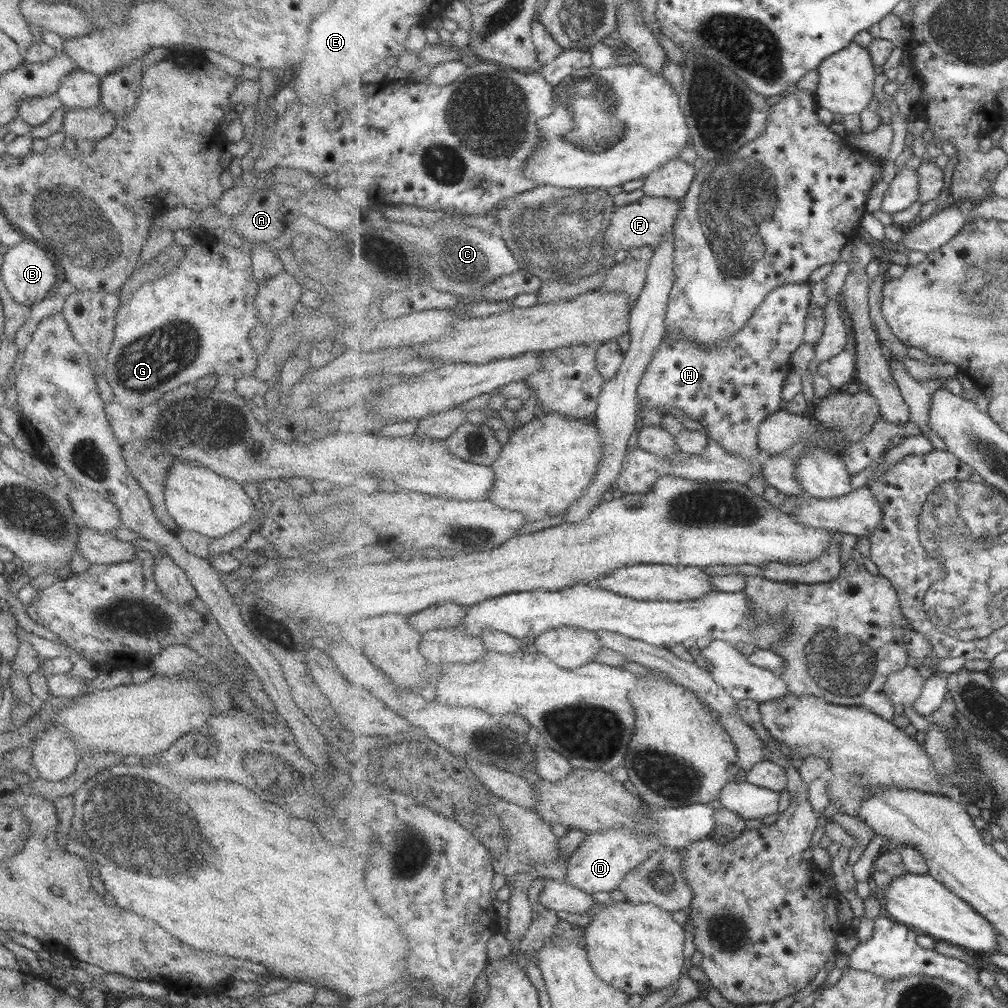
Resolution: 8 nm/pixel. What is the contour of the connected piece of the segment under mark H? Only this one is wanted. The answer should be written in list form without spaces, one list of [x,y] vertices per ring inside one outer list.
[[[809,282],[776,288],[755,310],[749,322],[727,342],[705,346],[689,340],[683,334],[666,332],[661,346],[655,352],[638,386],[640,402],[648,408],[655,409],[657,406],[676,406],[703,426],[702,430],[707,432],[707,438],[721,444],[729,453],[743,456],[752,464],[759,462],[762,450],[759,448],[757,436],[761,422],[783,409],[781,392],[791,372],[787,368],[791,368],[793,352],[804,344],[805,340],[811,288],[812,284]]]

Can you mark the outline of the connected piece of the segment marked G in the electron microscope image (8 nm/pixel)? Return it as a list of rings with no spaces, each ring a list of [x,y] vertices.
[[[209,240],[209,246],[207,244],[195,243],[184,247],[185,253],[181,261],[174,266],[170,272],[166,272],[164,276],[155,278],[153,281],[141,283],[135,291],[131,293],[125,299],[125,303],[119,306],[115,314],[115,326],[113,330],[113,340],[111,340],[111,346],[109,346],[109,352],[105,354],[105,368],[103,370],[104,379],[106,384],[110,386],[111,392],[114,397],[113,400],[117,401],[122,407],[129,409],[141,409],[143,405],[153,403],[155,399],[161,398],[161,395],[179,385],[185,383],[194,383],[198,378],[208,374],[219,374],[221,377],[229,380],[236,380],[239,377],[251,375],[256,362],[257,354],[251,349],[249,343],[249,330],[257,324],[257,311],[253,306],[253,294],[257,290],[257,284],[252,278],[251,260],[250,260],[250,248],[239,248],[233,250],[217,240]]]

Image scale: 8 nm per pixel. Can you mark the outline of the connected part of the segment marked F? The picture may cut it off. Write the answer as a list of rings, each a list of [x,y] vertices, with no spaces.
[[[644,195],[630,205],[618,207],[613,212],[610,226],[607,228],[607,243],[613,250],[627,250],[651,246],[656,248],[665,238],[665,234],[673,232],[677,216],[681,212],[681,202],[669,197],[652,197]]]

